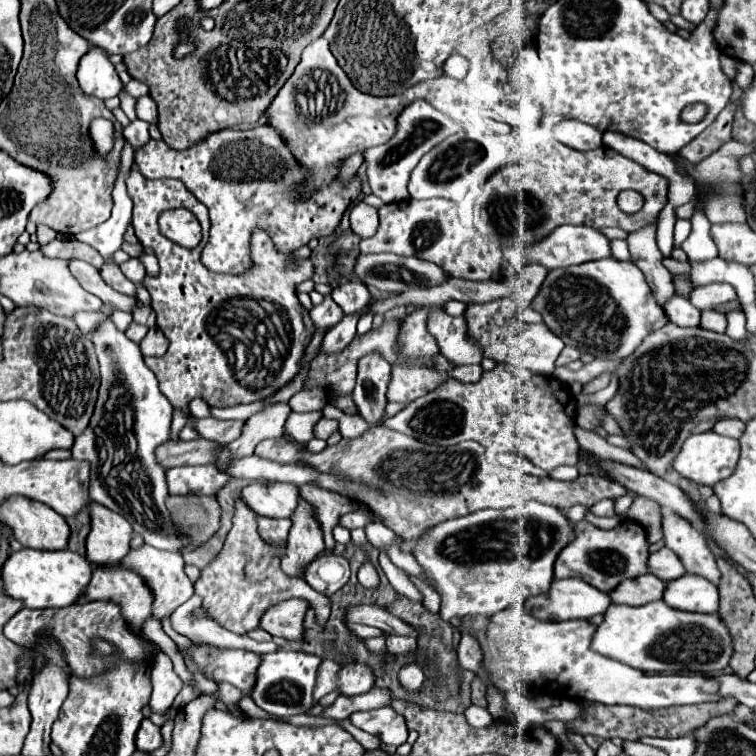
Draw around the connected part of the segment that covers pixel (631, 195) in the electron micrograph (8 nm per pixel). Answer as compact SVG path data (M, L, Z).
M623 191L619 195L619 207L625 211L625 213L635 213L643 207L643 197L635 191Z

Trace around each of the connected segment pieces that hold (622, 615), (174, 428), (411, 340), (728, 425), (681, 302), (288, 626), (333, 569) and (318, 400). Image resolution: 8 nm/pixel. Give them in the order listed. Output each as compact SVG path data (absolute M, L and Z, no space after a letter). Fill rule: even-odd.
M665 601L647 603L643 607L609 605L605 621L599 625L591 647L605 657L617 659L647 673L723 671L733 655L731 633L717 613L709 615L677 611Z
M174 408L173 418L171 423L171 434L170 438L173 441L179 441L179 432L186 425L189 418L185 413Z
M423 309L403 317L403 323L401 323L403 333L399 335L399 343L401 343L401 347L403 347L401 351L403 351L407 357L431 359L433 355L439 353L437 341L435 341L433 335L429 335L429 331L425 329L425 319L427 319L427 313L425 313Z
M721 419L721 421L717 421L713 431L719 435L725 435L725 437L739 439L745 431L745 423L741 419Z
M675 295L667 301L667 305L663 309L665 309L671 323L675 323L679 327L699 327L701 311L697 307L693 307L689 299Z
M287 599L279 605L273 605L267 609L261 617L259 627L269 631L271 635L279 635L289 641L299 641L303 639L305 627L305 613L309 609L309 603L303 599Z
M323 555L307 565L303 577L315 591L331 595L349 581L349 563L341 555Z
M313 389L313 391L299 391L295 393L291 399L289 399L289 405L293 411L321 411L325 407L327 399L323 399L321 391L319 389Z

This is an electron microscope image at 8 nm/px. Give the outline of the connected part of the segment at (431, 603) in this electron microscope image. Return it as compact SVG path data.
M409 577L409 581L411 581L411 583L419 589L419 593L423 595L423 605L429 609L429 613L433 613L433 615L439 617L439 595L437 595L431 587L427 587L427 583L419 581L417 577Z

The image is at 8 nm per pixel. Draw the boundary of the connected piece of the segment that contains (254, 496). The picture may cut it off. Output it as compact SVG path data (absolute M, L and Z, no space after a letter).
M251 483L241 491L243 501L263 517L291 517L299 503L299 487L289 483Z

